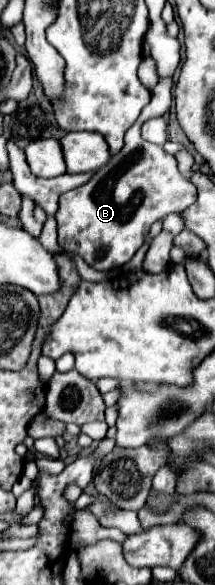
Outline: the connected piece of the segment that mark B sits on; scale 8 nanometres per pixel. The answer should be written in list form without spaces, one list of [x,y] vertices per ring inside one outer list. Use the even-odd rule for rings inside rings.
[[[138,120],[126,132],[124,148],[94,172],[86,184],[60,196],[56,214],[60,248],[78,254],[100,272],[110,272],[132,260],[156,220],[164,220],[170,212],[182,212],[196,200],[196,186],[178,172],[174,154],[146,142],[140,136],[140,126]]]

